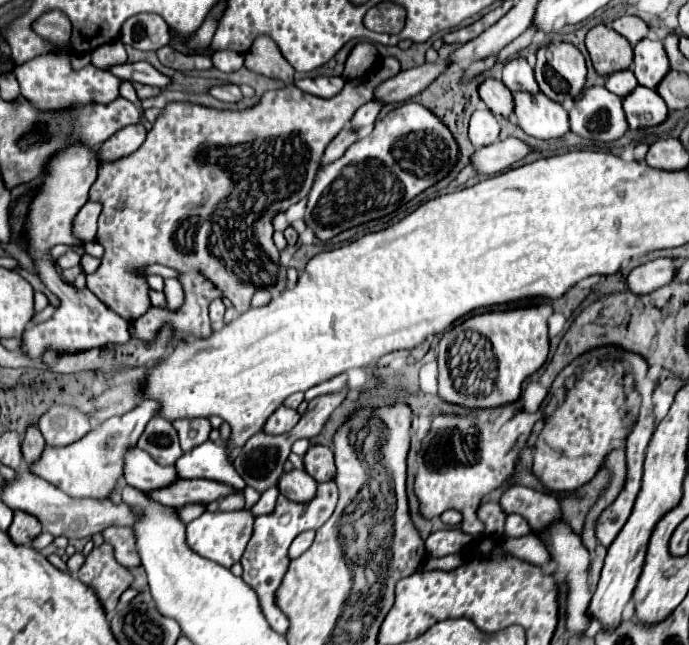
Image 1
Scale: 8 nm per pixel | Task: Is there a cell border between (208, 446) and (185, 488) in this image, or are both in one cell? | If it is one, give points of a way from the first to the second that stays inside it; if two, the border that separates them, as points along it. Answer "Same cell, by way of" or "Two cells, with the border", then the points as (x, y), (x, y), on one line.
Two cells, with the border (178, 478), (212, 479), (214, 482), (224, 483), (226, 486), (232, 487), (236, 492)

